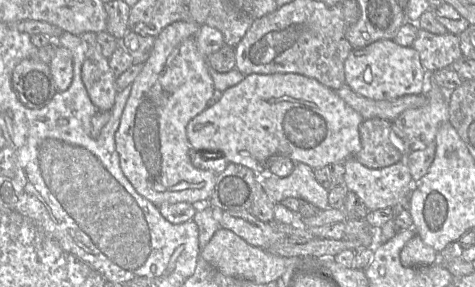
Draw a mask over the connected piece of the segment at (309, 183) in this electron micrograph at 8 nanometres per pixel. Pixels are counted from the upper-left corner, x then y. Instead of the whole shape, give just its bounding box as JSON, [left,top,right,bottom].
[260,163,329,210]

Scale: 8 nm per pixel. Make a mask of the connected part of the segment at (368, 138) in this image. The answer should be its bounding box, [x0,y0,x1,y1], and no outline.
[355,118,403,169]

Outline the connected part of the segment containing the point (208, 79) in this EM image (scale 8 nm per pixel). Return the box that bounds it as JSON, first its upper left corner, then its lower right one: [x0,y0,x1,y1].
[115,21,217,206]

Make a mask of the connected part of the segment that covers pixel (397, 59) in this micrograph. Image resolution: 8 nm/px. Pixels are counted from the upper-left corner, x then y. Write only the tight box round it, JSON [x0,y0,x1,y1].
[344,39,427,100]

